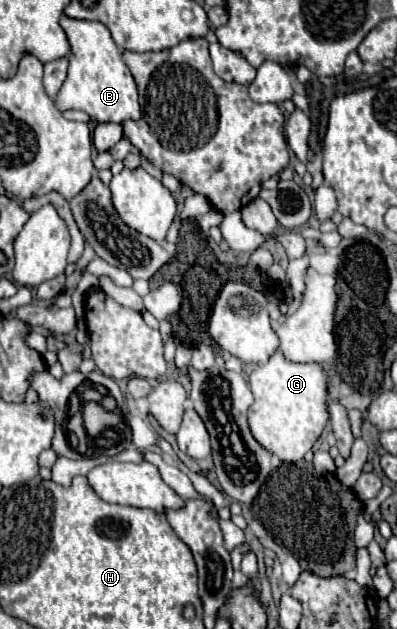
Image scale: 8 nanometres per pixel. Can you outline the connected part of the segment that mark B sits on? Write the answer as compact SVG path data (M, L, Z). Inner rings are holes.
M61 17L59 25L63 27L69 43L71 43L71 57L69 57L69 71L63 87L59 89L55 105L59 111L65 109L79 109L85 111L91 121L97 123L121 123L125 119L139 119L139 95L137 85L129 67L123 61L123 51L111 39L109 29L97 21L79 21Z

